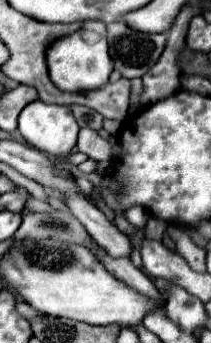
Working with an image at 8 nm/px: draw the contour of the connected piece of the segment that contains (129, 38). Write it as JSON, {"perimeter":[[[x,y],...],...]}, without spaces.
{"perimeter":[[[112,22],[106,28],[112,66],[130,80],[144,76],[158,62],[168,38],[166,32],[138,32],[126,22]]]}

